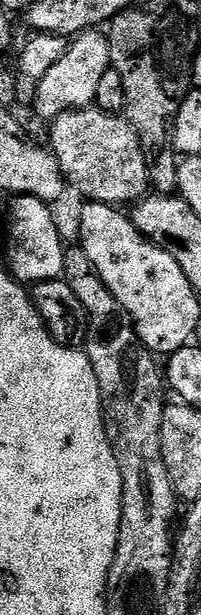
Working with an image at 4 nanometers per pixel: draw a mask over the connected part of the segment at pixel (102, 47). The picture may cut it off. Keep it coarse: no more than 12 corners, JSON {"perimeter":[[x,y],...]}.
{"perimeter":[[80,32],[35,84],[51,121],[93,106],[111,65],[107,34]]}

